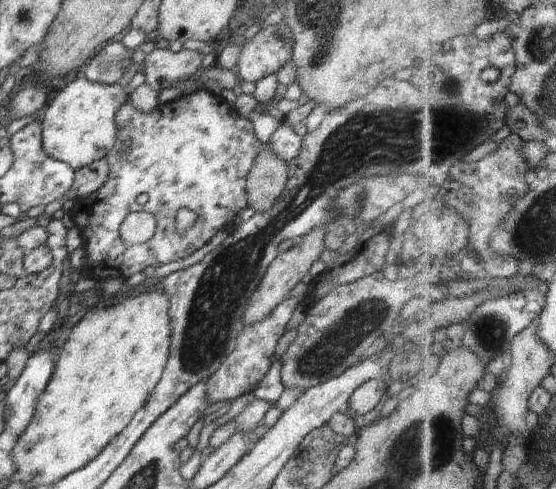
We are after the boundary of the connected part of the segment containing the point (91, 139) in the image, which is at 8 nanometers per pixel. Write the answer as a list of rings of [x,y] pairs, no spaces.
[[[137,71],[132,80],[122,86],[114,83],[98,84],[90,82],[81,74],[54,96],[54,100],[44,108],[42,114],[42,148],[44,152],[69,164],[72,170],[80,170],[97,160],[104,159],[106,154],[116,145],[116,112],[128,102],[132,93],[146,82],[146,76]]]

